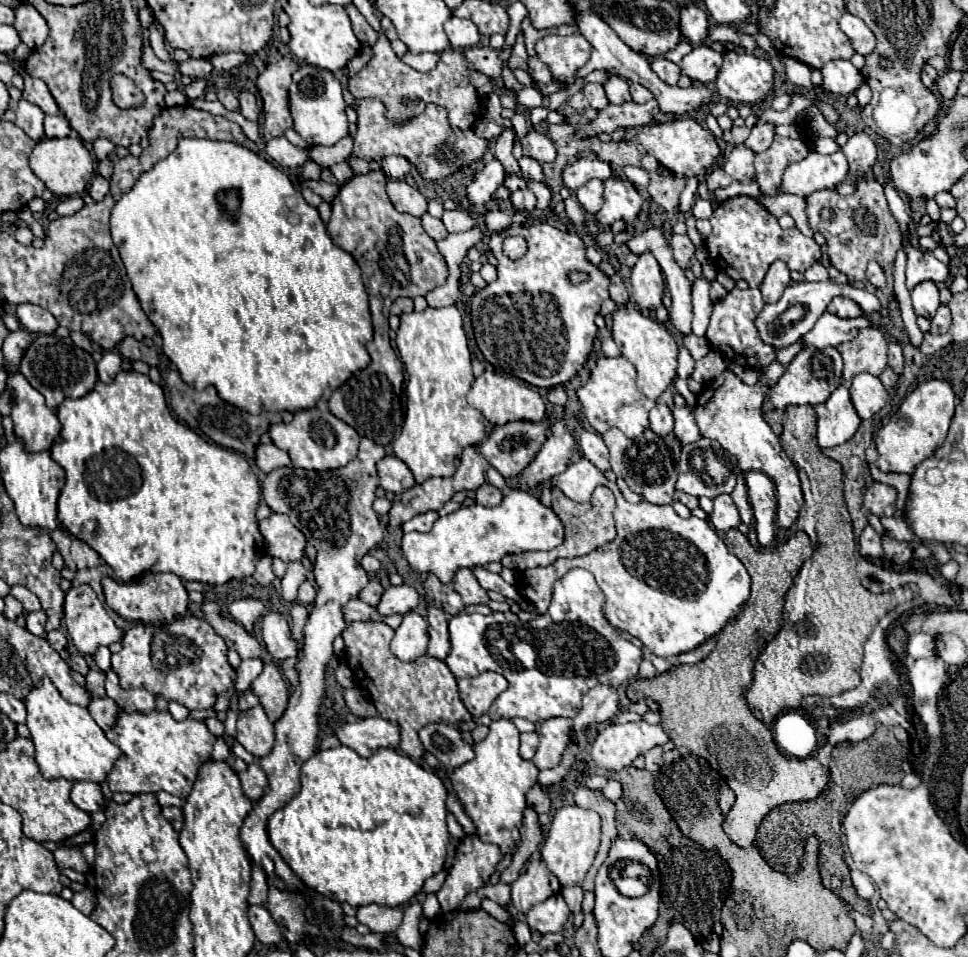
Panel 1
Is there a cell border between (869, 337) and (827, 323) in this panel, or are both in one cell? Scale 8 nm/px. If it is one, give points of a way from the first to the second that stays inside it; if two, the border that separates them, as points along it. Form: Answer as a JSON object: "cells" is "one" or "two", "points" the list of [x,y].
{"cells":"two","points":[[837,348],[840,344],[853,340],[860,330],[873,326],[875,323]]}

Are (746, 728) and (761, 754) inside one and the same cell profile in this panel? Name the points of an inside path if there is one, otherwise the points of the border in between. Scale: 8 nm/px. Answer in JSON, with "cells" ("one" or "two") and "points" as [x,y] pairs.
{"cells":"one","points":[[759,739]]}

